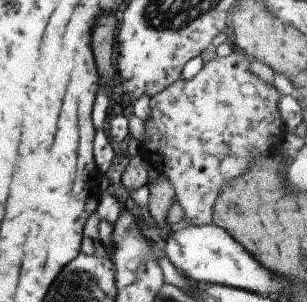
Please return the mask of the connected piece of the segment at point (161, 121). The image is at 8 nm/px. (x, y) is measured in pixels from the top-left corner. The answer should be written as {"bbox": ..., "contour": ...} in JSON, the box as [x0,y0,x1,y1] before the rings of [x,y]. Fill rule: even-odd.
{"bbox":[139,50,285,225],"contour":[[[233,50],[232,53],[225,57],[215,56],[212,60],[203,63],[202,68],[194,78],[190,78],[190,80],[178,79],[176,82],[172,82],[170,86],[164,88],[162,92],[158,92],[158,94],[154,94],[152,98],[149,98],[150,112],[148,112],[148,119],[143,121],[144,134],[142,134],[142,138],[140,138],[139,141],[142,155],[147,163],[155,167],[159,172],[162,172],[164,178],[170,182],[170,186],[172,186],[172,190],[174,190],[175,202],[180,204],[180,208],[182,208],[182,212],[184,212],[184,222],[186,222],[187,225],[212,225],[211,210],[214,200],[216,200],[216,196],[218,196],[218,192],[220,192],[232,178],[244,174],[244,172],[252,166],[252,162],[254,162],[254,158],[256,158],[258,154],[268,152],[273,145],[272,142],[274,142],[274,145],[277,145],[283,140],[285,132],[284,123],[278,113],[278,108],[276,108],[276,104],[280,99],[280,93],[278,93],[272,85],[252,74],[248,69],[250,63],[251,60],[245,53],[238,54],[236,50]]]}

